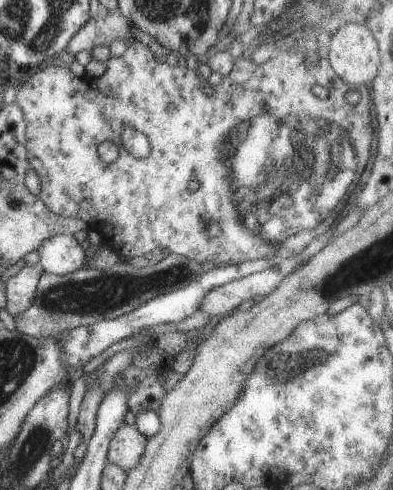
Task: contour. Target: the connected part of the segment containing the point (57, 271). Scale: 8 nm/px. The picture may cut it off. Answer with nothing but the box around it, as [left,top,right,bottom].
[37,235,85,275]

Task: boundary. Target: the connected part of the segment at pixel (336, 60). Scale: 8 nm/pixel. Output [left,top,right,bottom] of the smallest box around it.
[327,22,377,85]

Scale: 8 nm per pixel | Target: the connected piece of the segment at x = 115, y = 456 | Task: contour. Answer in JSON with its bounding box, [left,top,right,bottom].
[106,425,147,472]

